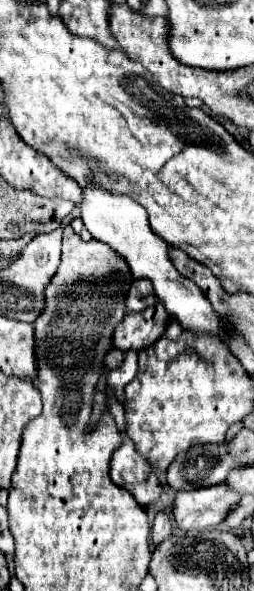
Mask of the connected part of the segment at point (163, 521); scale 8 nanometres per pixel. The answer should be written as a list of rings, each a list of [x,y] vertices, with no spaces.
[[[159,513],[153,521],[153,531],[151,531],[151,537],[153,537],[153,543],[159,545],[161,541],[165,541],[169,535],[171,535],[171,517],[165,515],[165,513]]]

